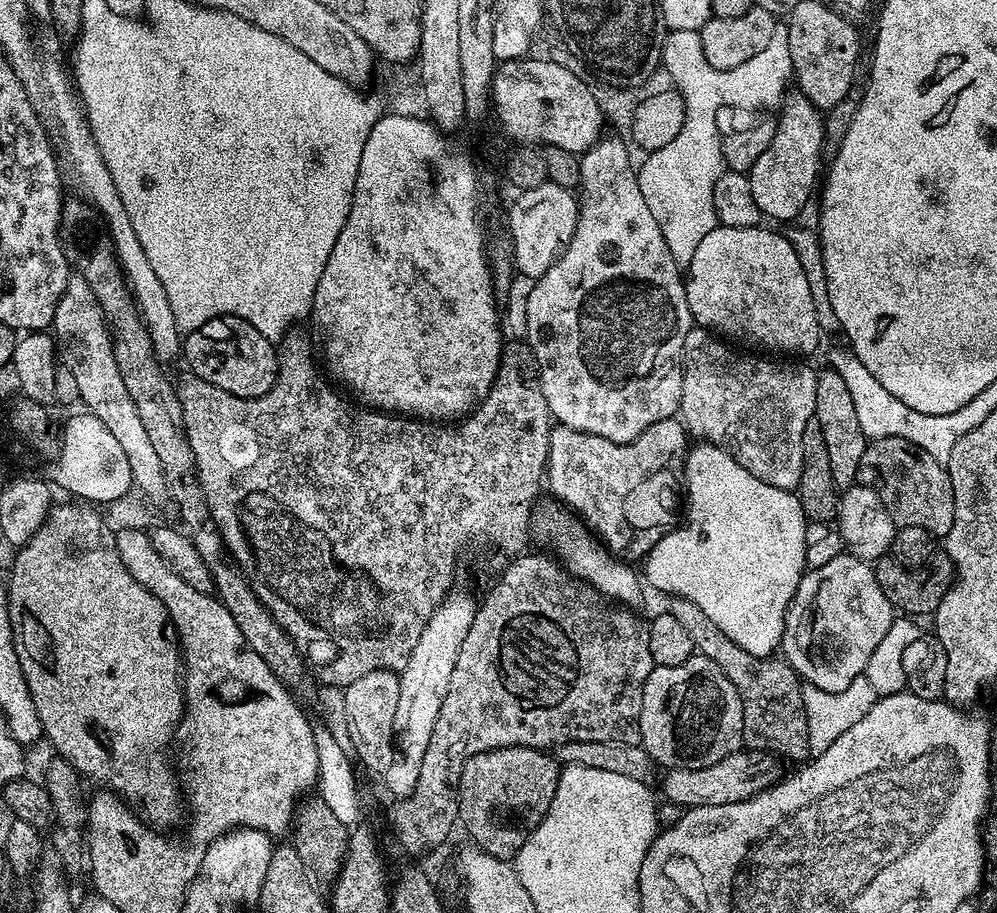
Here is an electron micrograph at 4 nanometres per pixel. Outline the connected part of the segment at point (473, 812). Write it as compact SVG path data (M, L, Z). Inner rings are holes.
M492 748L489 752L474 754L474 758L467 760L460 779L459 823L462 826L464 824L467 832L476 839L473 840L475 847L502 860L511 861L528 833L539 826L540 819L546 814L558 786L560 769L555 755L545 754L538 748Z

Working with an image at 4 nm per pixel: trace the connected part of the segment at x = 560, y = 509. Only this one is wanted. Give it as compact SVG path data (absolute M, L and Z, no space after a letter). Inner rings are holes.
M541 503L534 512L534 536L544 544L553 548L551 551L558 557L573 576L596 588L603 596L621 606L636 606L643 598L645 589L642 587L642 576L636 572L631 563L612 555L603 543L569 509L559 503ZM640 584L641 588L640 589ZM644 591L644 592L643 592Z

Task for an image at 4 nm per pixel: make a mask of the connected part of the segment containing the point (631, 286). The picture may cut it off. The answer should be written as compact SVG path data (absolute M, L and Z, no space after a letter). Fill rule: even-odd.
M601 135L600 139L595 140L579 157L580 213L570 242L564 246L564 251L557 256L550 270L546 270L546 274L535 280L530 298L527 299L526 343L534 350L534 358L540 367L540 389L546 398L546 406L552 413L553 421L570 426L574 430L582 430L586 434L598 434L598 438L610 438L610 442L625 444L638 438L638 434L642 434L646 426L673 419L679 413L684 377L684 343L686 334L694 327L694 321L684 289L685 277L682 275L682 269L674 262L674 254L670 254L670 246L666 246L666 238L662 238L658 221L655 220L654 214L650 214L650 206L646 206L646 198L642 198L638 168L635 163L632 165L632 156L628 153L629 145L624 145L616 136L608 135Z

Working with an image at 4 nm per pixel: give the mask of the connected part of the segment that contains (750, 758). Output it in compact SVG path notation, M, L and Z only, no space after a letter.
M741 750L714 762L705 768L670 768L663 774L663 799L680 804L685 810L698 806L726 806L730 802L740 802L768 788L775 787L785 775L785 765L770 752Z

